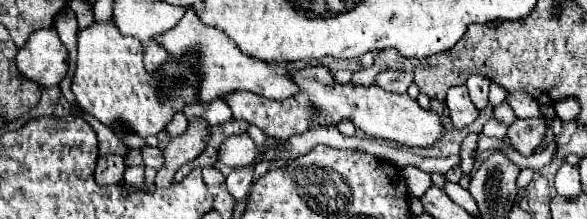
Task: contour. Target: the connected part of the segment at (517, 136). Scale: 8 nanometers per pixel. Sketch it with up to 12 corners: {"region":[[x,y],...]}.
{"region":[[543,115],[515,119],[509,141],[521,155],[531,155],[545,137]]}

